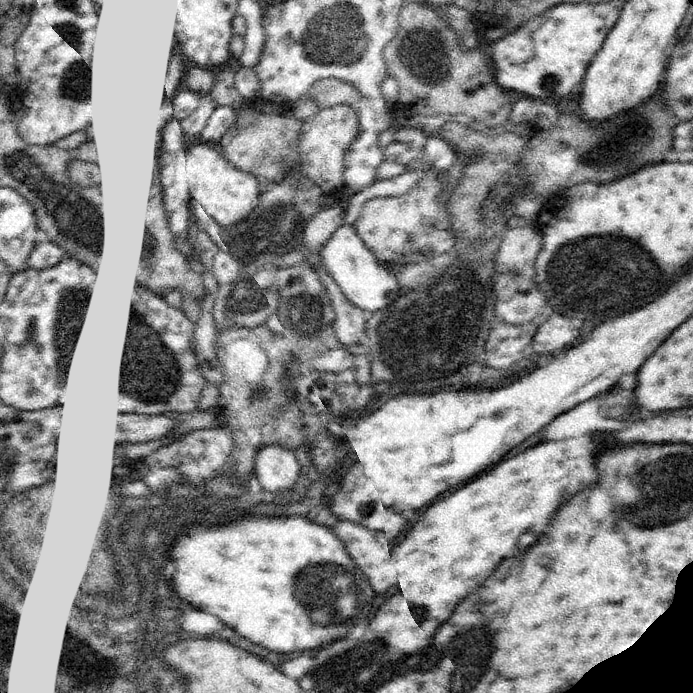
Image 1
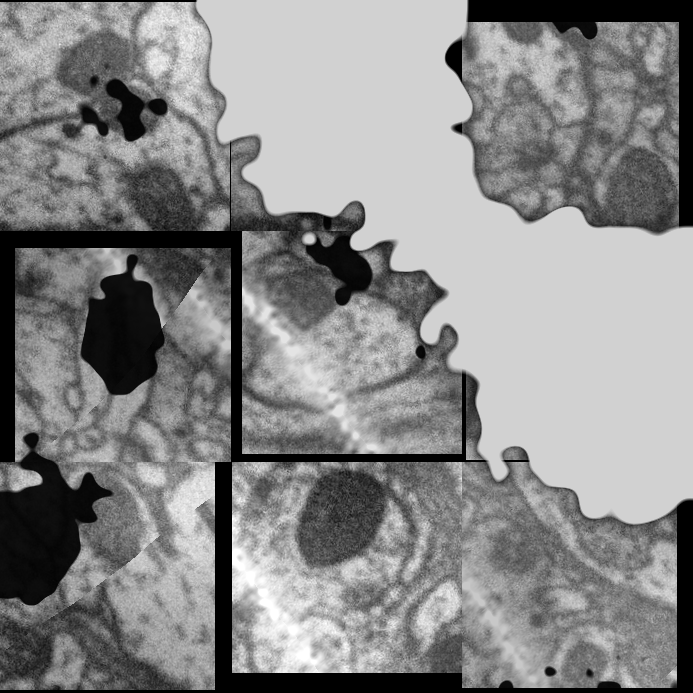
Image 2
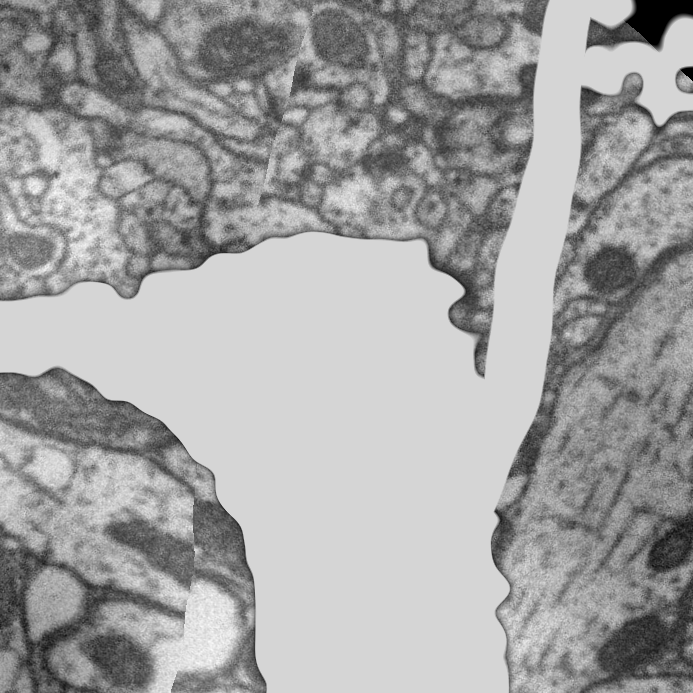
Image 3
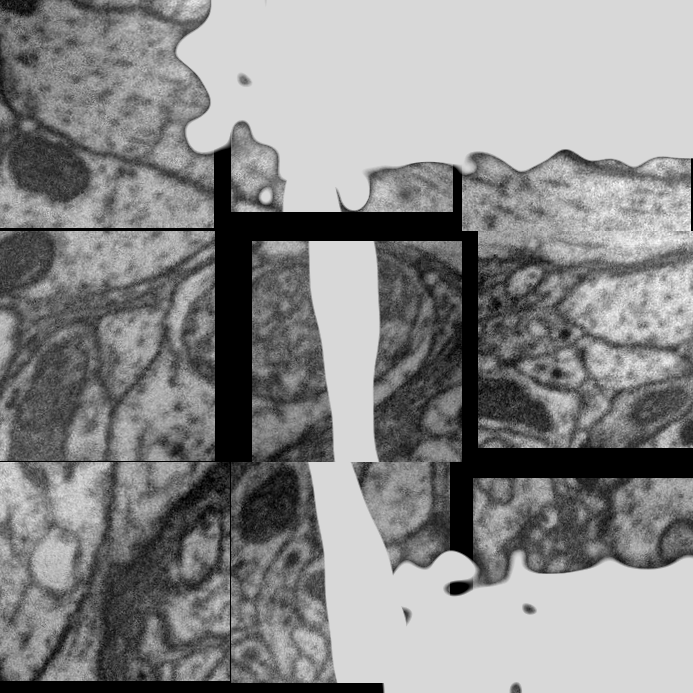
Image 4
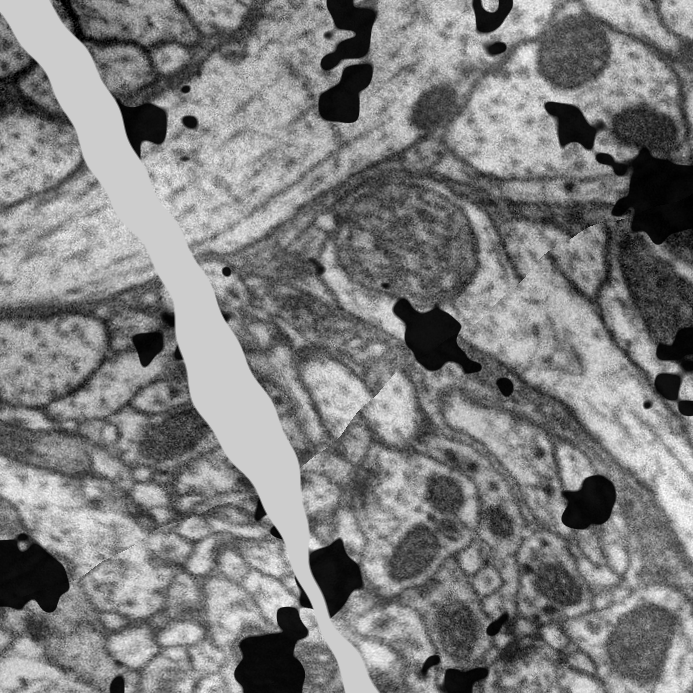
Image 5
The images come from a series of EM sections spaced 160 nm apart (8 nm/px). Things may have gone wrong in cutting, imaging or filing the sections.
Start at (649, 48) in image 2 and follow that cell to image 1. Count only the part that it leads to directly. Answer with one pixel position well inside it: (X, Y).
(407, 147)

